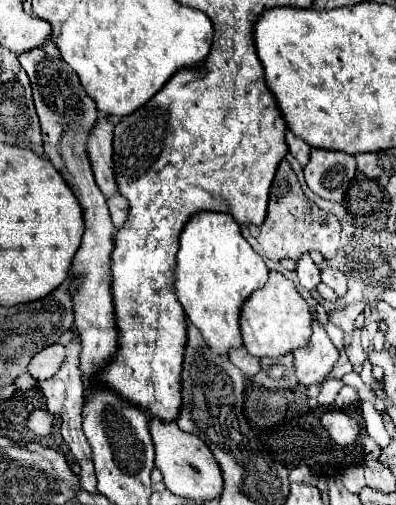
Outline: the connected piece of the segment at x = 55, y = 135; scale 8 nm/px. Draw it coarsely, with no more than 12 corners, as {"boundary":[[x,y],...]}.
{"boundary":[[18,59],[44,151],[74,191],[86,231],[70,277],[82,381],[114,355],[112,233],[86,137],[94,101],[64,59]]}

